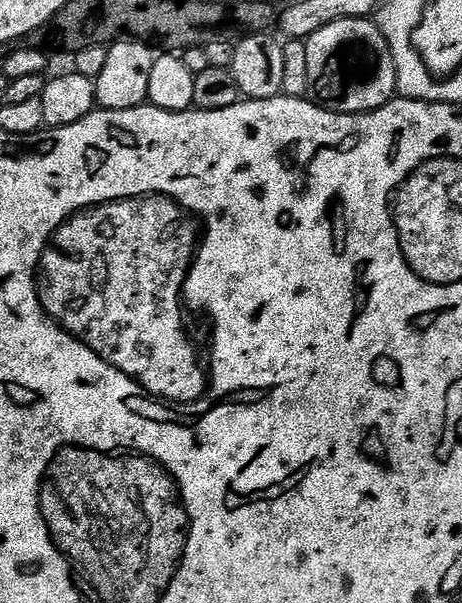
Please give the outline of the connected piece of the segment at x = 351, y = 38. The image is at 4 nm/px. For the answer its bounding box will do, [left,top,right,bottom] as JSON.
[306,18,397,114]

